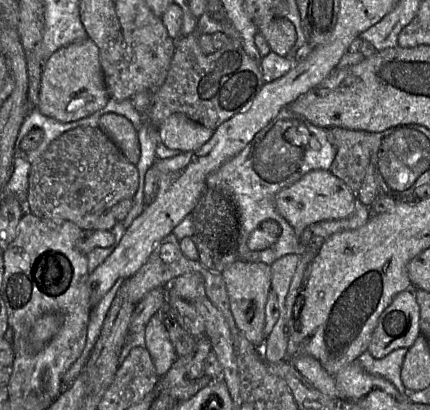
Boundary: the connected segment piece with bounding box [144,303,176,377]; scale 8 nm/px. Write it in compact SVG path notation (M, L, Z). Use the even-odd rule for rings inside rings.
M165 303L162 306L162 308L151 317L150 321L148 322L144 330L145 348L148 350L151 356L153 365L156 370L156 374L159 377L163 376L170 369L170 367L176 360L175 350L173 348L172 343L169 340L168 333L163 322L162 314L163 314L164 307L165 307Z

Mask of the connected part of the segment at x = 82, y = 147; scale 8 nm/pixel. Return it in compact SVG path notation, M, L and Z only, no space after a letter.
M80 126L61 134L31 165L28 189L30 212L52 223L73 222L84 231L95 231L97 221L104 211L123 199L133 198L139 183L137 166L128 161L99 127Z

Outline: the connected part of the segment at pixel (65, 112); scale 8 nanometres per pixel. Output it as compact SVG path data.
M90 38L56 50L42 72L37 109L60 122L73 122L102 109L109 101L98 46Z

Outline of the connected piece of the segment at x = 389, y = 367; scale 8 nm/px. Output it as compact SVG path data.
M397 348L382 358L375 358L369 350L358 358L358 364L368 373L390 381L400 393L405 394L406 387L401 380L401 368L408 348Z

